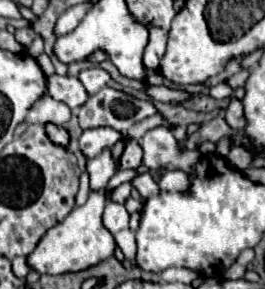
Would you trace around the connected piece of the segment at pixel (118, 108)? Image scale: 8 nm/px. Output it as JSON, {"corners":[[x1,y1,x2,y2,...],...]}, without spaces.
{"corners":[[106,86,80,106,78,120,82,130,110,126,114,130,126,132,132,124,152,114,156,114,156,108,150,102,138,100,134,96]]}

